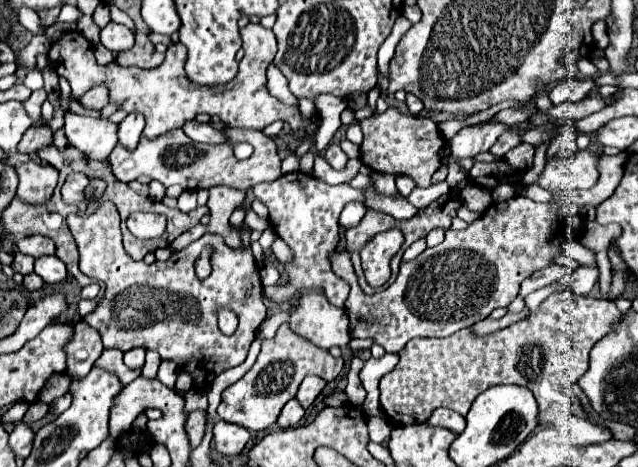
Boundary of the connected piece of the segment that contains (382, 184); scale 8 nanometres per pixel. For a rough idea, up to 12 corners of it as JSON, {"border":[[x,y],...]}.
{"border":[[376,173],[370,177],[380,193],[396,193],[394,177]]}

